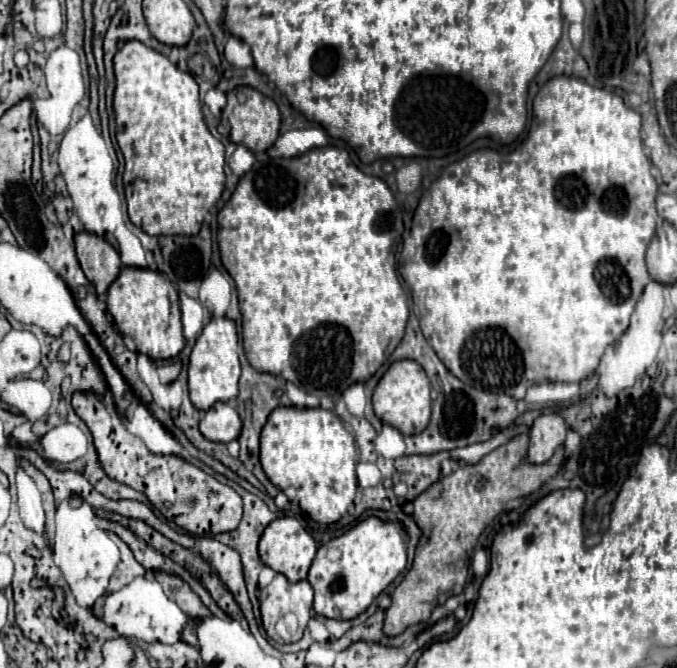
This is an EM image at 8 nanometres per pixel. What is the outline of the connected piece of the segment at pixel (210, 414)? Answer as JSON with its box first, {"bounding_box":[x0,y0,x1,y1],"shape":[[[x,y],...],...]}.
{"bounding_box":[200,402,242,442],"shape":[[[216,402],[200,420],[200,432],[212,442],[236,440],[242,430],[242,420],[230,402]]]}

